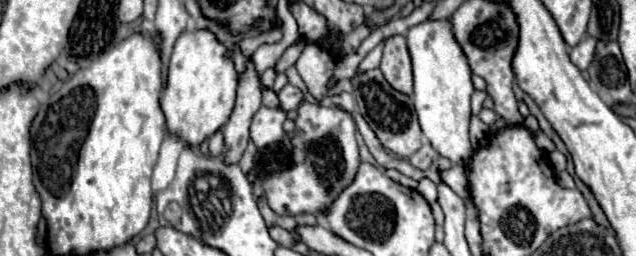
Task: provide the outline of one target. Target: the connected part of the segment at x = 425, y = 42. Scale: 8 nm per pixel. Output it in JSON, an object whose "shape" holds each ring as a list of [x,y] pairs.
{"shape":[[[425,20],[413,28],[409,28],[407,48],[413,64],[413,82],[415,82],[415,110],[421,124],[423,134],[431,142],[431,146],[453,164],[465,166],[471,158],[473,148],[469,142],[469,118],[471,108],[469,100],[475,92],[471,82],[471,68],[467,56],[453,36],[453,28],[449,20]]]}

